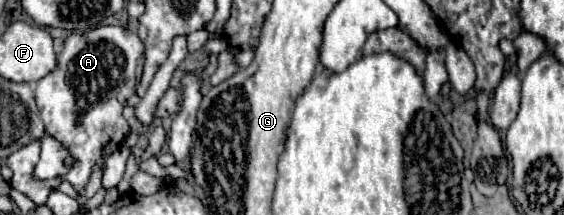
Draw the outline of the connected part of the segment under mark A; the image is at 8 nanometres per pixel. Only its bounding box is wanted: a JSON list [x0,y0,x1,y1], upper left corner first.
[34,25,144,195]

